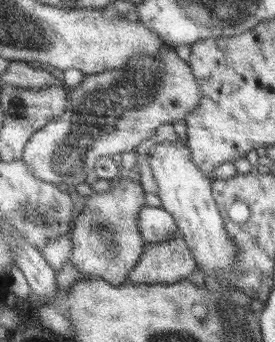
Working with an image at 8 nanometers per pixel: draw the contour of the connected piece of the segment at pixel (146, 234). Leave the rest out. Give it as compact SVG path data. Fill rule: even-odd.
M143 207L139 212L139 231L146 242L166 242L174 238L176 219L162 207Z

